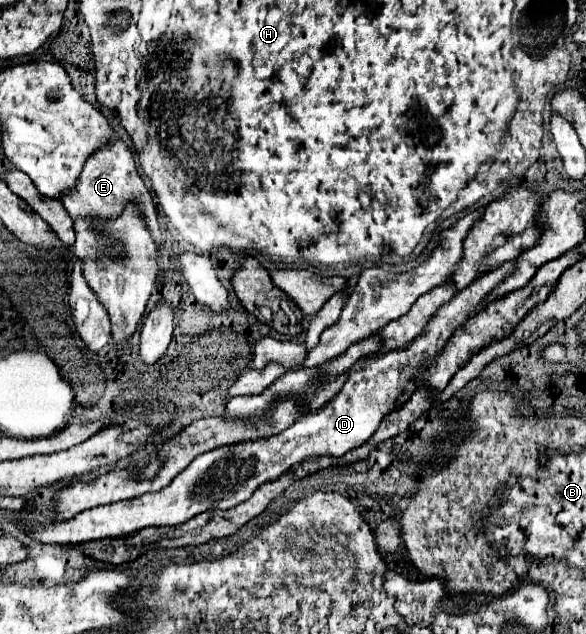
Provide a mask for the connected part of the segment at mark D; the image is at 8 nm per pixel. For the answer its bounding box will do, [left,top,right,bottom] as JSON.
[24,261,514,544]

